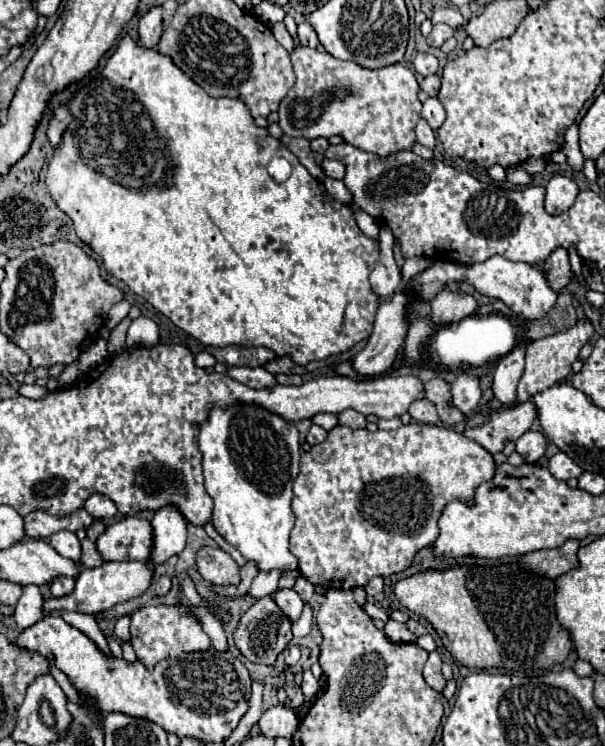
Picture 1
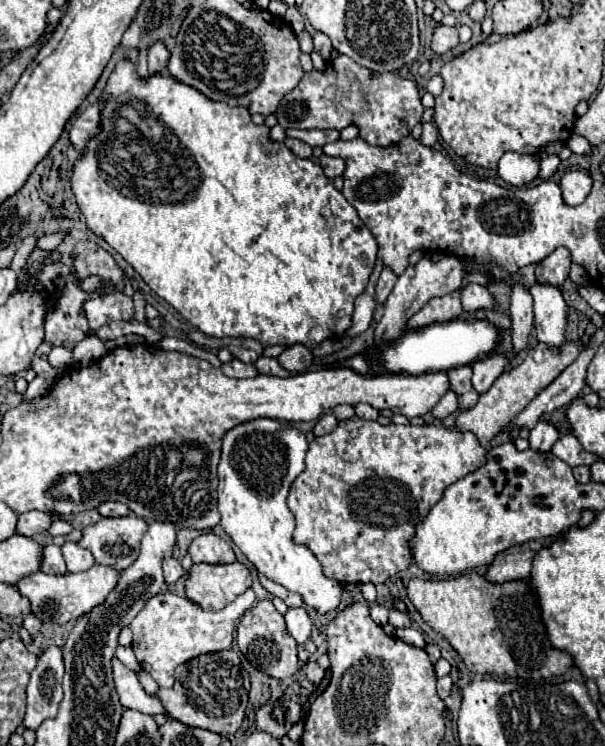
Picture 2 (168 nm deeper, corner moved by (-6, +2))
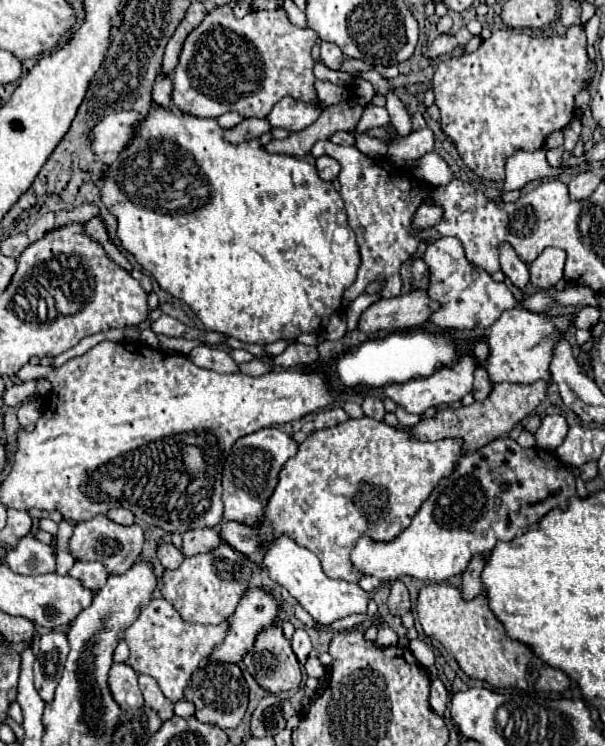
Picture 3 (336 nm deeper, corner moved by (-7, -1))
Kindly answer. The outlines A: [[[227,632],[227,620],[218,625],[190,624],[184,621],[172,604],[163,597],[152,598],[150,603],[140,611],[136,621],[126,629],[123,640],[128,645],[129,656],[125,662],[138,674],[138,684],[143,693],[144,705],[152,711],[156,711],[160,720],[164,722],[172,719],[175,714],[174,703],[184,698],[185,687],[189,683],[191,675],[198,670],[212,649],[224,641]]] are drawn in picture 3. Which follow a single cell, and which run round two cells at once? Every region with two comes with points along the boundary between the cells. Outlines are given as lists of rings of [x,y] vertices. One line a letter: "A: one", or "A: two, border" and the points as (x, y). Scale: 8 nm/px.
A: two, border (138, 674), (144, 673), (151, 676), (156, 681), (161, 692), (174, 702)

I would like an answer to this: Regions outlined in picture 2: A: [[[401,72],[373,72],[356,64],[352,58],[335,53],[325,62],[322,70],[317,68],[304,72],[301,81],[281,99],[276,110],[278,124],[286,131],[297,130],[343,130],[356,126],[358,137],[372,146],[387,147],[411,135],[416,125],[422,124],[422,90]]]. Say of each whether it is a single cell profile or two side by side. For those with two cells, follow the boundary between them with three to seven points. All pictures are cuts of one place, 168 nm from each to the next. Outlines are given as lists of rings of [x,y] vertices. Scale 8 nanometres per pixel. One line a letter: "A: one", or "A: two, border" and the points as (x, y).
A: one

